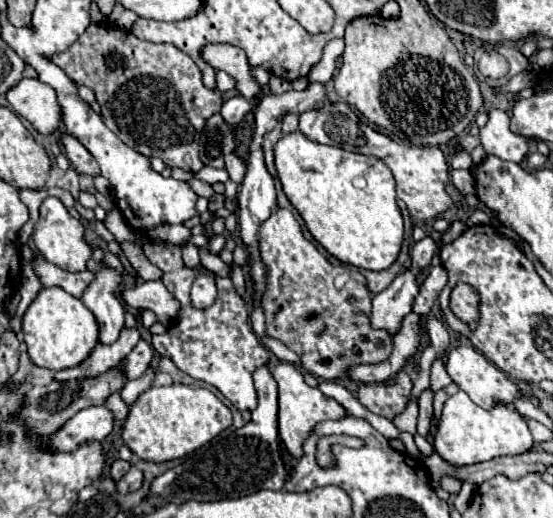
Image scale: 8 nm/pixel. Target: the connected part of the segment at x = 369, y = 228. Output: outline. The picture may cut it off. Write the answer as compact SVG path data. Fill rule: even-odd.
M291 132L275 144L275 166L283 192L329 254L365 270L385 270L395 262L403 242L403 218L395 202L395 180L379 158L325 146L301 132Z

